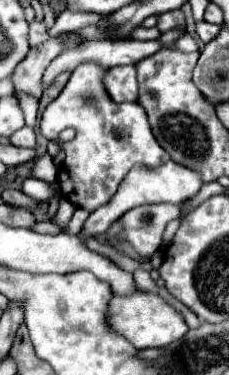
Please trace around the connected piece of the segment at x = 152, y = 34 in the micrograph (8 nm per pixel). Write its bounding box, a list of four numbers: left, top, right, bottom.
[130,26,161,41]

